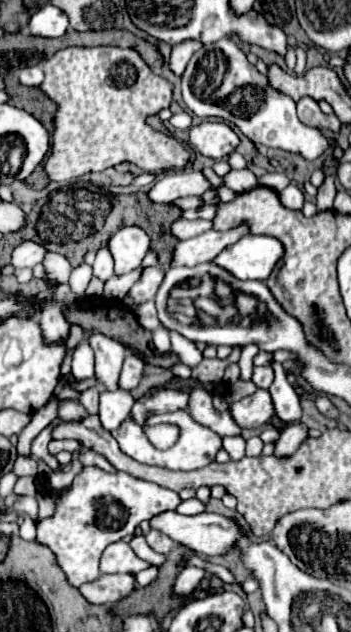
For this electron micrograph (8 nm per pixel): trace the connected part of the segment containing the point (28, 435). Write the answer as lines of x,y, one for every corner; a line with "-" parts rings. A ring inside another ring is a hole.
49,401
43,409
39,409
39,411
33,413
31,423
29,423
29,425
21,431
21,435
19,435
17,451
19,451
21,455
29,455
33,439
35,439
45,427
49,427
49,425
57,419
57,407
59,407
59,401

